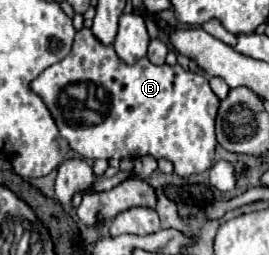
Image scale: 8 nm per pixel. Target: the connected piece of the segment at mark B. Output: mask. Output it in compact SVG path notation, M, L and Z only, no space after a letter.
M82 27L76 33L70 55L48 67L30 83L30 87L44 99L60 129L60 135L84 159L136 159L142 155L152 155L156 159L164 157L174 163L174 171L180 177L202 173L212 165L216 147L214 119L220 101L212 93L204 75L184 71L180 65L156 67L146 57L134 65L126 65L118 59L112 47L104 47L90 29Z

